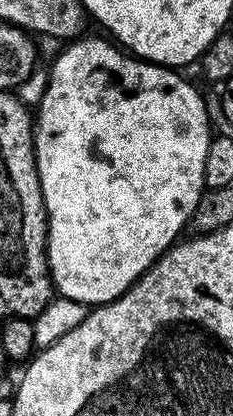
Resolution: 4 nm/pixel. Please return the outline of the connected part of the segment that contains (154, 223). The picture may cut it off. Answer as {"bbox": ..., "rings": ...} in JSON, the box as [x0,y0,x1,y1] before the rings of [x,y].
{"bbox":[34,37,214,305],"rings":[[[77,37],[71,40],[65,46],[68,48],[53,61],[48,88],[40,99],[40,108],[35,108],[34,111],[34,146],[36,172],[43,189],[44,207],[48,210],[48,268],[52,274],[53,286],[63,298],[85,305],[103,305],[122,298],[156,264],[157,259],[181,238],[180,230],[191,224],[198,201],[206,190],[204,170],[208,164],[208,147],[212,144],[214,131],[208,128],[208,107],[204,104],[203,97],[180,76],[183,74],[179,70],[146,63],[125,53],[107,38],[88,38]]]}

